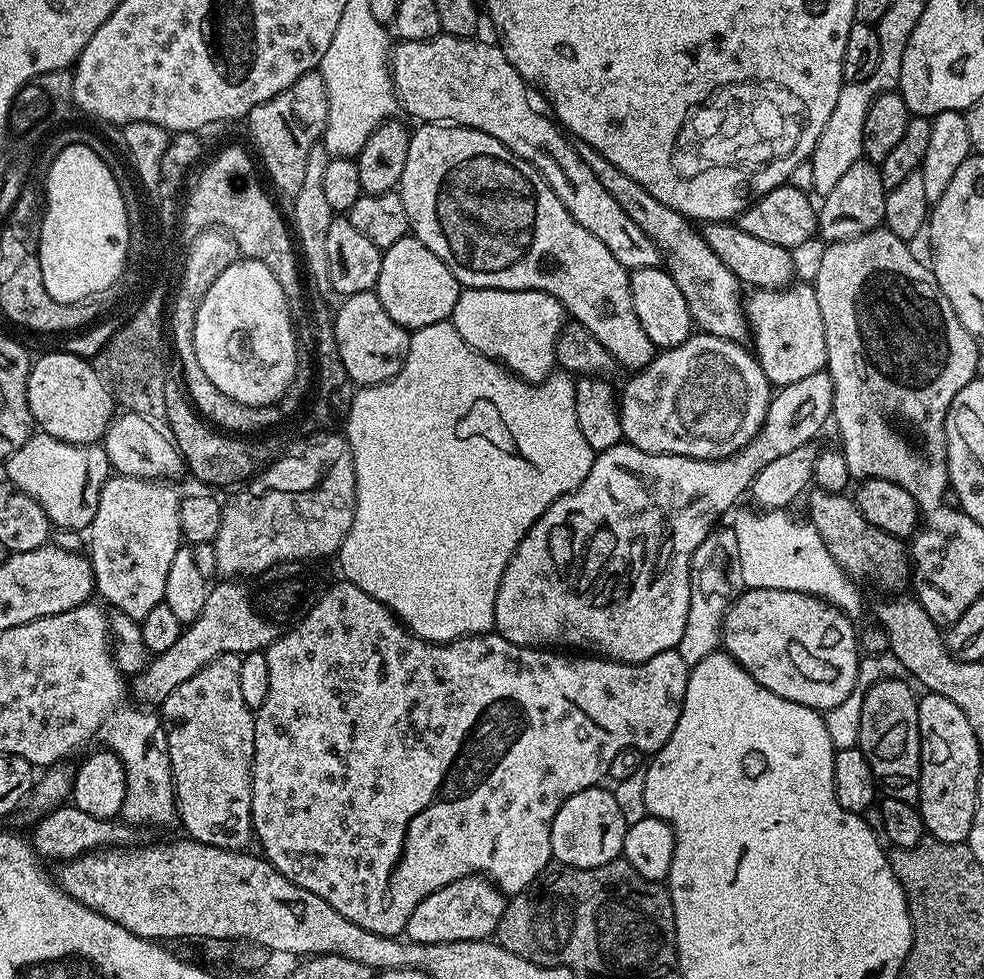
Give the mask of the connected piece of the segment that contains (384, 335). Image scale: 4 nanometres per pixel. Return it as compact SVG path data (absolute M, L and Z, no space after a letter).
M375 291L345 296L339 302L340 309L335 309L332 329L349 381L356 383L356 386L388 383L404 365L408 353L409 329L403 328L394 322L394 318L390 318L390 314L386 314Z

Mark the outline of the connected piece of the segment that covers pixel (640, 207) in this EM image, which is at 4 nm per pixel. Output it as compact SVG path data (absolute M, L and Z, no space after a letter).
M580 144L579 149L580 157L590 166L590 170L594 170L594 176L598 178L598 182L602 182L602 186L606 186L614 202L618 202L618 206L622 206L622 210L626 210L626 214L630 214L630 218L634 218L634 222L638 222L638 226L642 226L646 235L656 243L666 271L672 275L674 282L678 282L678 290L682 290L682 298L686 298L686 306L690 306L693 325L711 336L743 341L748 317L742 296L740 300L742 281L732 273L730 266L726 266L726 262L722 262L722 258L718 258L718 254L714 254L714 250L710 250L703 231L696 229L695 232L692 229L695 228L693 221L658 202L658 198L654 198L641 184L634 182L634 178L622 174L622 170L614 166L614 162L606 162L606 158L598 154L598 150L588 144Z

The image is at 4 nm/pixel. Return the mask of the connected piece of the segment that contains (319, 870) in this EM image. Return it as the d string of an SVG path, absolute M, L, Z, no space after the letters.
M347 582L339 583L333 588L325 587L312 607L264 652L266 666L270 666L270 690L266 693L266 702L262 702L262 706L254 712L256 721L254 722L254 754L252 755L252 830L258 844L260 840L261 846L264 847L262 855L265 860L270 861L283 876L290 878L290 882L330 902L330 906L334 906L338 914L350 918L350 922L362 926L362 930L370 930L374 934L383 936L399 937L408 927L410 914L414 914L414 910L424 899L434 894L434 890L442 890L442 886L461 880L463 876L483 874L505 894L515 894L529 888L536 881L537 876L549 867L548 860L553 859L550 830L554 822L554 814L562 810L562 802L566 802L566 798L574 798L574 794L582 790L597 787L603 781L600 779L608 776L608 763L614 758L614 754L618 754L618 750L636 748L645 754L655 754L659 748L666 746L670 734L674 734L674 726L678 726L678 714L682 714L682 702L686 698L690 671L689 664L682 662L682 654L678 650L654 654L654 658L641 664L623 664L617 660L597 658L592 654L565 654L560 650L523 648L521 644L510 642L499 634L463 636L462 639L453 640L450 644L431 644L413 636L387 606L378 602L370 594L366 594L366 590Z

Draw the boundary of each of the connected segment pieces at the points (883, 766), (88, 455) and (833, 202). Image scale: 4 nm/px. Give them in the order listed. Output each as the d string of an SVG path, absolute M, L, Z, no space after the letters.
M907 679L880 680L873 685L862 703L858 746L866 754L866 762L870 762L879 791L884 796L916 804L920 799L920 727L918 696L911 687Z
M37 431L25 444L18 446L18 450L14 450L12 456L7 457L6 463L10 482L14 482L17 492L30 494L30 498L34 498L34 502L38 502L38 506L46 510L49 520L57 529L84 530L91 525L98 510L98 498L102 494L102 486L110 475L108 455L99 443L71 444Z
M862 158L854 162L846 174L842 174L830 190L818 204L818 236L824 239L824 242L837 244L850 238L858 238L870 230L881 227L884 223L884 193L886 189L880 169L873 161Z

